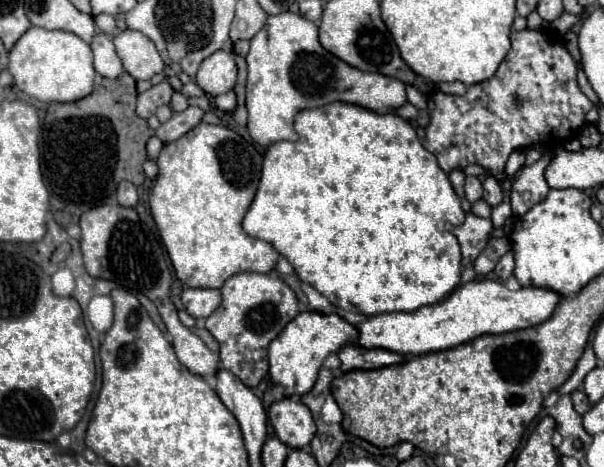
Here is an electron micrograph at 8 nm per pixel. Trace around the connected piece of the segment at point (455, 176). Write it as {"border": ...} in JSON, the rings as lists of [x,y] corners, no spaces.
{"border":[[[451,170],[451,172],[449,172],[449,180],[451,180],[457,196],[459,196],[459,198],[465,198],[465,194],[463,194],[463,182],[465,182],[463,170]]]}

